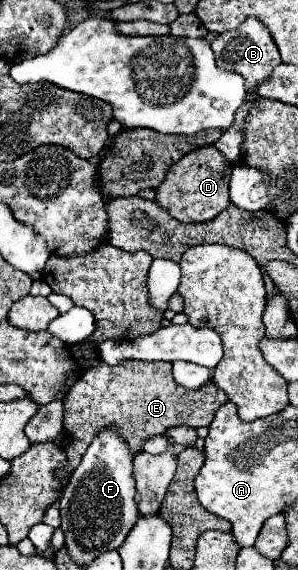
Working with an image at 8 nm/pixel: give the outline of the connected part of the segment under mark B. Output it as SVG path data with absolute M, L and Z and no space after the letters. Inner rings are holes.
M249 16L235 30L229 30L225 34L219 34L211 42L211 48L215 52L215 60L217 60L217 66L219 68L239 72L245 78L247 92L251 92L257 84L261 84L271 74L271 70L277 64L281 64L281 58L279 58L279 50L277 50L275 40L271 38L271 34L265 28L265 24L261 24L261 20L257 20L255 16Z

